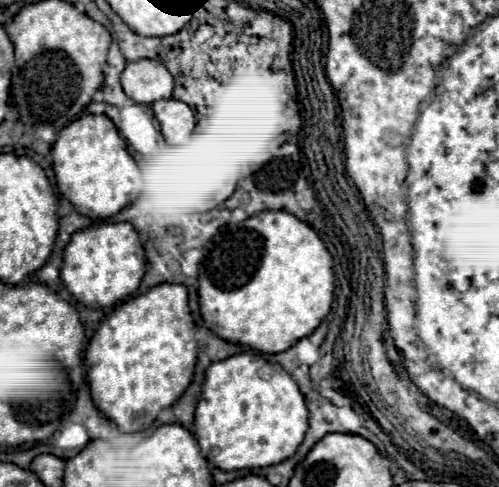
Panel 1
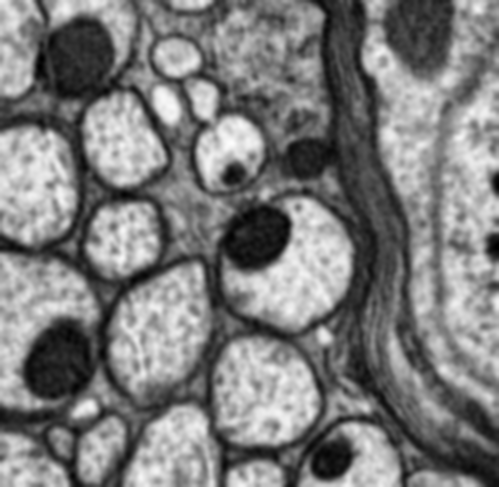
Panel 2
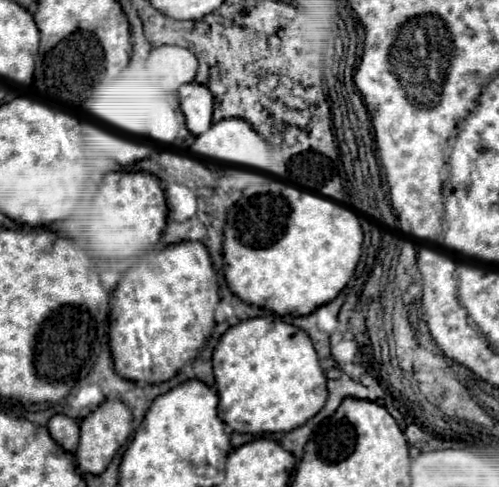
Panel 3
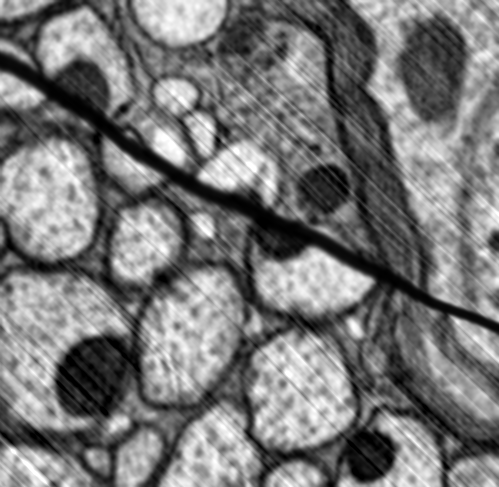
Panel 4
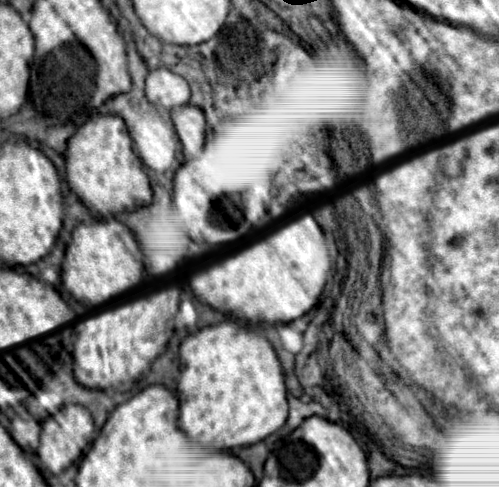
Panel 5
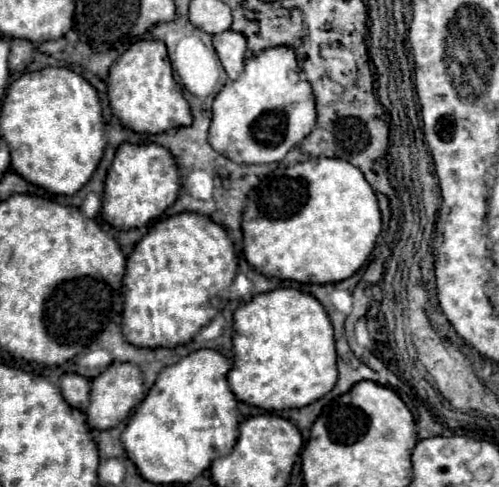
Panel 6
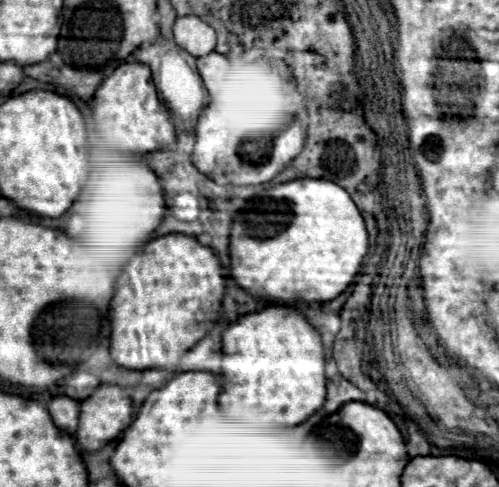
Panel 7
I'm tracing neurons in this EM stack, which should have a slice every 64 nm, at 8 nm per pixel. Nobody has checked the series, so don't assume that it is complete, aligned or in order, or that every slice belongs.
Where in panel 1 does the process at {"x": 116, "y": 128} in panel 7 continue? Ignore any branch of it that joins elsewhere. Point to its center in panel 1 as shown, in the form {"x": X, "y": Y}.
{"x": 94, "y": 170}

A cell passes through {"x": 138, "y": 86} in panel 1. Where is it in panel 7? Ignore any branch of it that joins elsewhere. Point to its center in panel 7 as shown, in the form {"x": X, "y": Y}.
{"x": 193, "y": 35}

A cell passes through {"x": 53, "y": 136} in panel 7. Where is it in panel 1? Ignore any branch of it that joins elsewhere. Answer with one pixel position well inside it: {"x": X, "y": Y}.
{"x": 5, "y": 213}

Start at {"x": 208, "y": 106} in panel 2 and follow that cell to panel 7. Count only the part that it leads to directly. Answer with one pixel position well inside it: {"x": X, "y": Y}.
{"x": 214, "y": 68}

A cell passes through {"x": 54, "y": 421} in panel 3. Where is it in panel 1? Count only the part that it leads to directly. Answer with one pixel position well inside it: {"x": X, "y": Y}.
{"x": 50, "y": 469}

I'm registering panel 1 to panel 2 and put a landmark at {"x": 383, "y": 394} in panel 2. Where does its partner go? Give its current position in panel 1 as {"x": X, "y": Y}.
{"x": 369, "y": 405}

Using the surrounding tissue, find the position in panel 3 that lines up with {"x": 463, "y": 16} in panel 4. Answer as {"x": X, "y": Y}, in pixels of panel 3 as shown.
{"x": 459, "y": 16}

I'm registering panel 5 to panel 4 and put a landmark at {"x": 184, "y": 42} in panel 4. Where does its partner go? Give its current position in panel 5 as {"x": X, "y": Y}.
{"x": 180, "y": 40}

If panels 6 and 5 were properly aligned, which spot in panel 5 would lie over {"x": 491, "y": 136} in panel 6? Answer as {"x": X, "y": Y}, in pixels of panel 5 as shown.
{"x": 437, "y": 167}

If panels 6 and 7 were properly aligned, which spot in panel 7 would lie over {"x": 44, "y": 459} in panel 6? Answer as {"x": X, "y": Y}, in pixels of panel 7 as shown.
{"x": 33, "y": 483}

